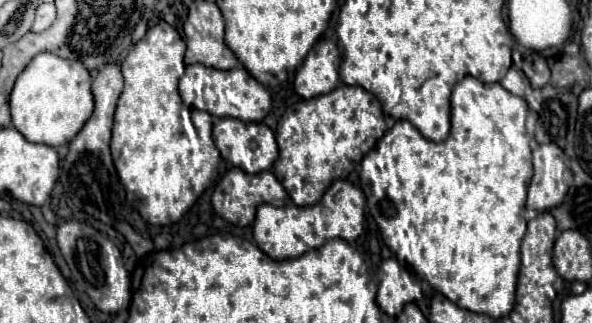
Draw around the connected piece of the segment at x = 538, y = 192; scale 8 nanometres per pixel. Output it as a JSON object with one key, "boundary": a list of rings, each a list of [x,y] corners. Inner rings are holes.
{"boundary":[[[538,145],[534,149],[534,177],[528,187],[526,209],[548,211],[564,201],[572,183],[568,157],[558,145]]]}

